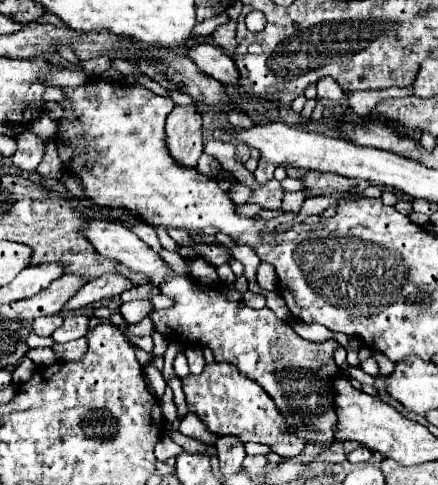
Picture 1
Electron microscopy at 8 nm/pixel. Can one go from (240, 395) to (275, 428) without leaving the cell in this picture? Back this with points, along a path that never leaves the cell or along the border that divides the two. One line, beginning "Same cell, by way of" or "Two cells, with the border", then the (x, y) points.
Same cell, by way of (273, 428)

